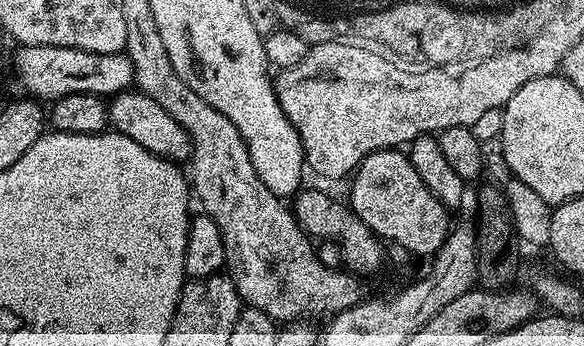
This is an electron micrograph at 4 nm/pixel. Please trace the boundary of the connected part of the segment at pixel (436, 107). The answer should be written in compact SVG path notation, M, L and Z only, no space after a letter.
M543 31L538 32L525 46L511 47L508 51L499 51L493 59L479 59L477 63L466 63L457 66L455 69L436 67L430 68L428 71L418 72L408 72L406 68L391 64L390 61L384 60L382 56L375 56L374 53L368 52L365 46L356 47L351 41L337 41L309 46L306 57L302 61L298 61L298 65L294 65L285 71L280 71L275 76L274 86L278 101L282 105L286 117L294 125L294 129L304 146L304 162L307 170L311 174L313 171L314 174L321 175L324 179L340 179L343 175L345 177L351 176L356 168L360 166L360 162L375 151L400 149L405 145L411 144L412 140L419 135L439 133L451 127L472 127L475 121L478 120L478 117L482 116L482 113L487 112L489 109L502 109L505 107L510 101L510 97L514 97L514 93L518 93L518 89L522 89L522 85L526 85L526 81L534 81L543 75L555 75L560 66L556 61L556 47L552 47L552 39L544 39Z

